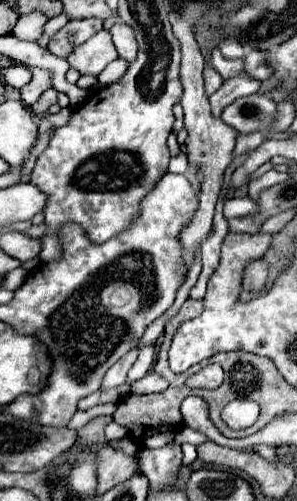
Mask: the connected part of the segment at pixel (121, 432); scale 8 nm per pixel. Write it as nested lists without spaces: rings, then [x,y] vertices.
[[[110,422],[110,424],[106,426],[106,438],[108,438],[108,440],[120,440],[120,438],[124,438],[124,436],[128,436],[128,428],[122,428],[122,426],[116,424],[116,422]]]

